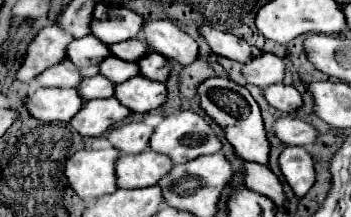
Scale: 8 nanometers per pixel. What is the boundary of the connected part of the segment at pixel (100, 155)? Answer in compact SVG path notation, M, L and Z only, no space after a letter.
M83 149L73 153L65 161L65 177L67 185L83 199L97 199L101 195L113 193L117 189L115 183L115 159L117 149Z

